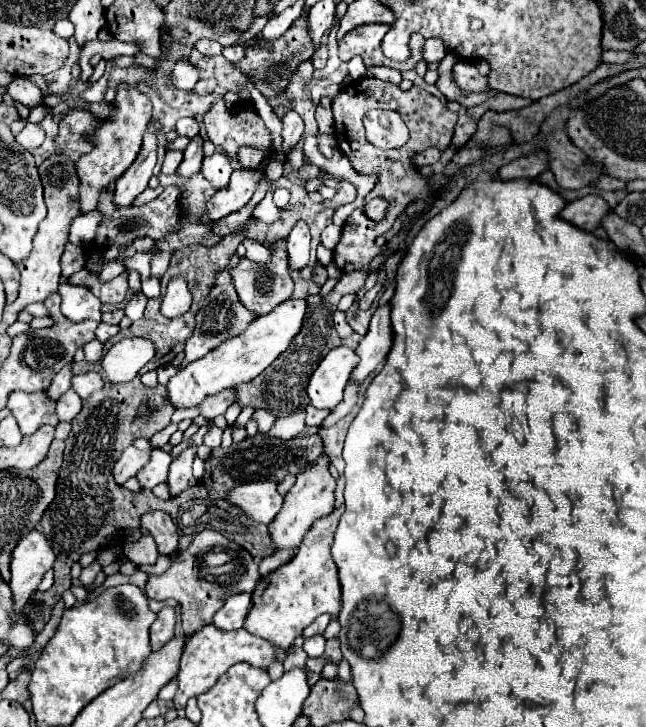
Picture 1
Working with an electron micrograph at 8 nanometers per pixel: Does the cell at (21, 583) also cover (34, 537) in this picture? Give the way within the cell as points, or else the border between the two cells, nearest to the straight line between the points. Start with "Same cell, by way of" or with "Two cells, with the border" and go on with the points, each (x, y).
Same cell, by way of (40, 552)

